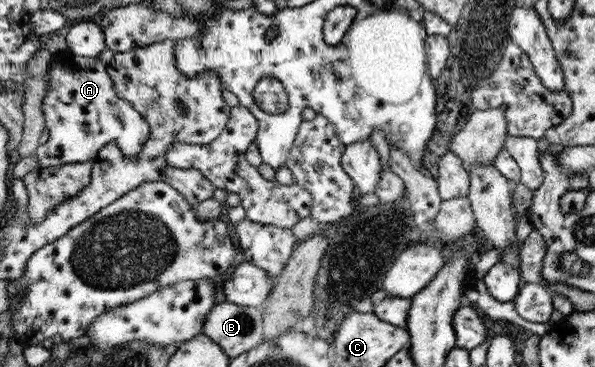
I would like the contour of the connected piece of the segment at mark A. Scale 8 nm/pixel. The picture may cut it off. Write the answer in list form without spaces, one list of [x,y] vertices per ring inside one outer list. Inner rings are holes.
[[[68,48],[53,56],[49,80],[50,91],[46,93],[41,106],[50,137],[44,145],[38,146],[36,155],[38,167],[61,168],[63,165],[91,162],[109,143],[120,146],[121,150],[124,142],[126,146],[134,146],[134,154],[139,154],[144,147],[144,140],[149,140],[149,124],[141,116],[141,112],[134,110],[133,105],[122,100],[118,95],[108,68],[104,68],[104,63],[98,57],[78,56]]]

